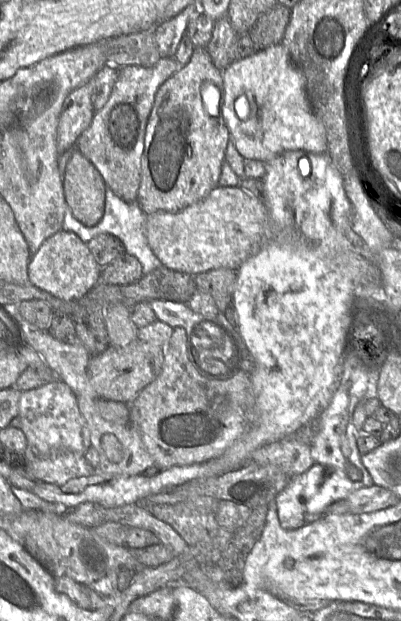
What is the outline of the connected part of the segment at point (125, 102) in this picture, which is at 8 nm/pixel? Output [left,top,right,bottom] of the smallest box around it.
[76,57,180,202]

